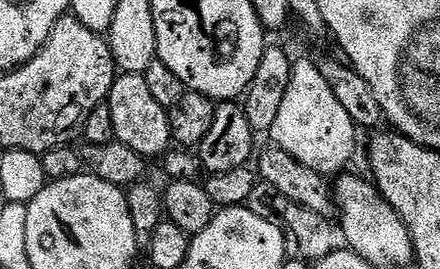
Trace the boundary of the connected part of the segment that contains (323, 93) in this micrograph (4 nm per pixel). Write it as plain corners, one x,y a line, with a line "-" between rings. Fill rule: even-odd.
295,59
292,82
288,82
284,102
280,102
276,122
272,122
268,133
269,139
274,139
271,140
273,147
296,158
306,170
316,170
324,177
334,178
351,167
350,159
358,148
358,135
358,125
348,118
344,106
340,106
336,94
332,94
332,86
328,86
324,74
320,74
317,63
313,59

